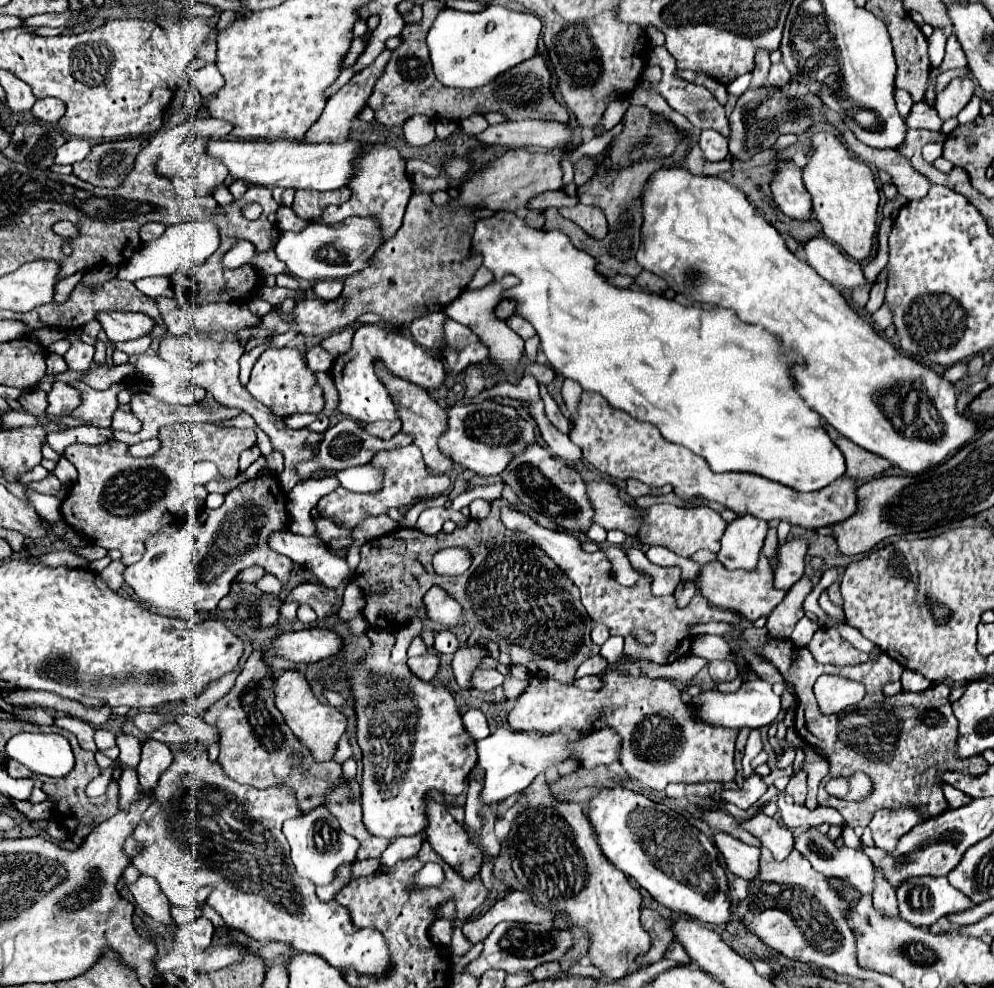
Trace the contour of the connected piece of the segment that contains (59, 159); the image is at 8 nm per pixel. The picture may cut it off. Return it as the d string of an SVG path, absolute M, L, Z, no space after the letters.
M68 139L60 149L58 149L58 155L56 155L56 163L60 165L72 165L72 163L78 163L82 159L86 159L92 151L92 141L88 139Z

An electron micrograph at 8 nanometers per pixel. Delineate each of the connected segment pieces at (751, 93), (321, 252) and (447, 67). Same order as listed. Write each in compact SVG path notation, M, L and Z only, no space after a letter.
M772 85L750 87L738 97L730 115L730 155L738 161L748 161L756 153L768 149L780 135L800 135L822 121L826 121L826 113L822 111L822 99L818 95L810 93L806 99L790 99L782 89Z
M348 217L340 223L310 223L304 231L284 231L278 245L274 247L280 261L286 263L288 271L300 279L346 279L360 269L368 267L374 253L384 243L380 225L376 219Z
M488 5L478 13L464 13L446 7L438 13L426 35L436 79L446 87L484 87L498 75L536 55L540 29L542 23L536 15L516 13L500 5Z

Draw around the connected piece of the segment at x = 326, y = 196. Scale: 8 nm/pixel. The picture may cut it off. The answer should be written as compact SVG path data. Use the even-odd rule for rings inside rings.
M336 189L336 191L328 191L328 193L316 193L316 191L296 191L294 197L294 213L302 219L308 221L318 221L322 211L328 205L340 205L344 201L348 201L352 195L350 189Z

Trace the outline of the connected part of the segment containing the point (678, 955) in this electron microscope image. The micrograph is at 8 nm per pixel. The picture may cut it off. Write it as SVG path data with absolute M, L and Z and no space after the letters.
M674 939L672 943L670 943L670 947L666 949L665 958L674 959L674 961L682 961L682 963L688 963L690 959L688 959L688 953L684 951L684 947L682 947L682 943L678 941L678 939Z

